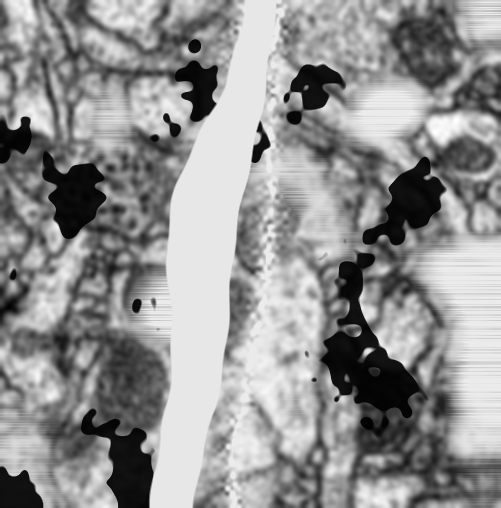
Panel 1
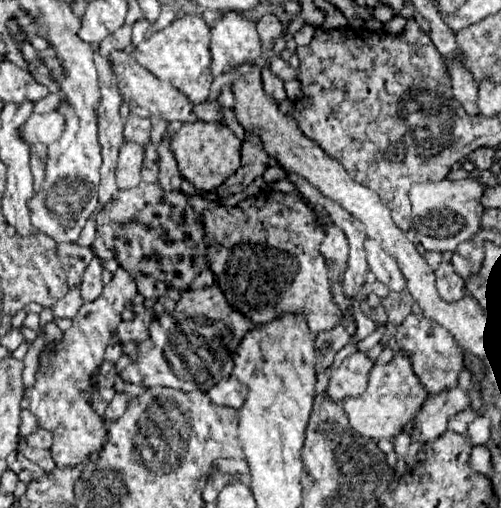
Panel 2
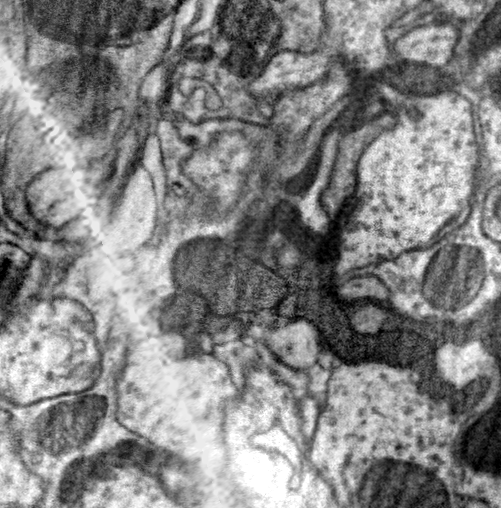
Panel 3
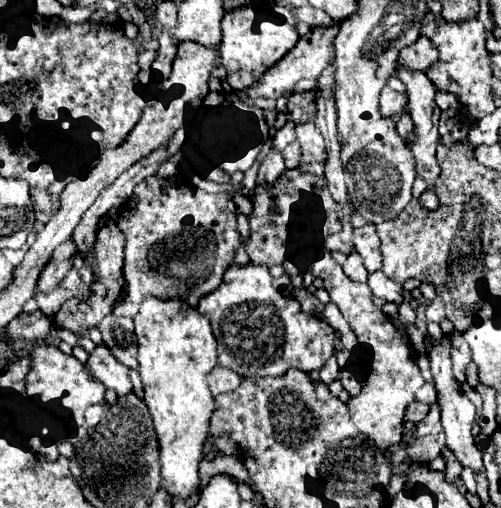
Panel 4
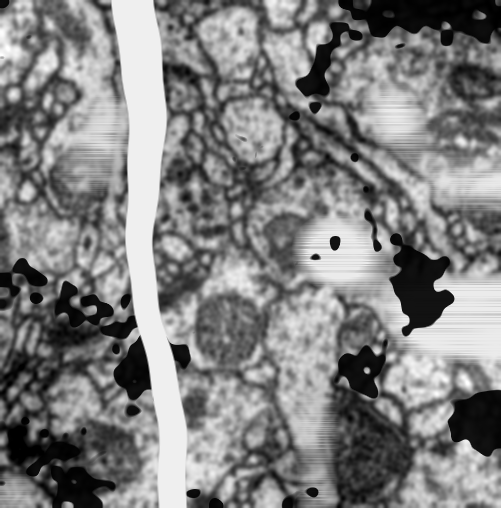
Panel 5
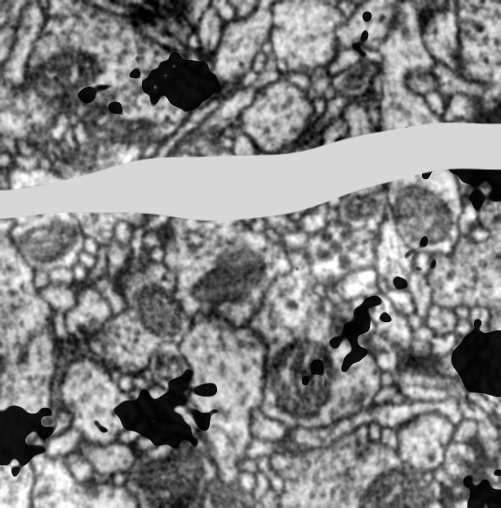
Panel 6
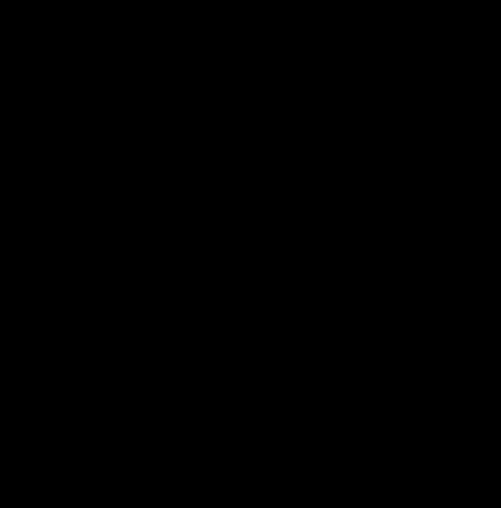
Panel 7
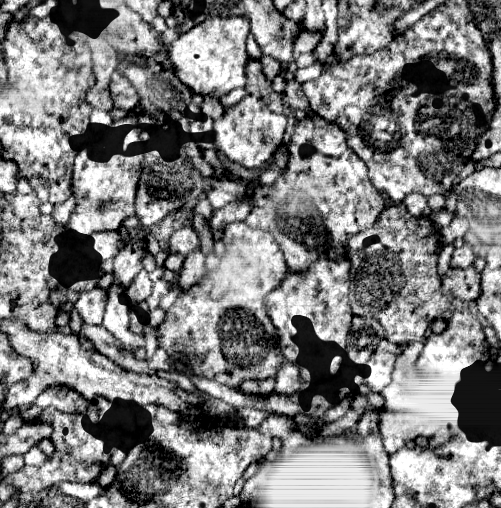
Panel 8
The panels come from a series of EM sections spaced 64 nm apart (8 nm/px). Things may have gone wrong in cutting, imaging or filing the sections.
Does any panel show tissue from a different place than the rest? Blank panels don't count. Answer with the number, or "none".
3

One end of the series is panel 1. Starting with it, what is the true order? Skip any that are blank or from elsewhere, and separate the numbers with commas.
1, 2, 4, 5, 6, 8

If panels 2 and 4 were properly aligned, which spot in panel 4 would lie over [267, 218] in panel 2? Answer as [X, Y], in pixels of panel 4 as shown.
[174, 204]

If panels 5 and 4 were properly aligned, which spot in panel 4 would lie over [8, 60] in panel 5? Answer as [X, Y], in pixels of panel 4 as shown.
[446, 68]

